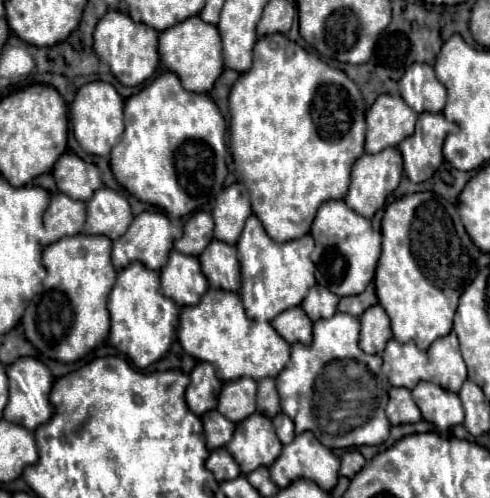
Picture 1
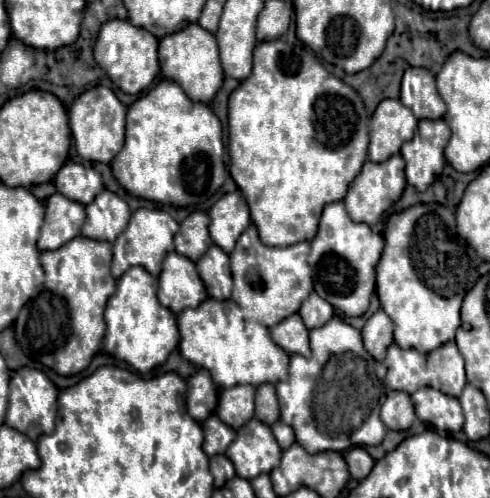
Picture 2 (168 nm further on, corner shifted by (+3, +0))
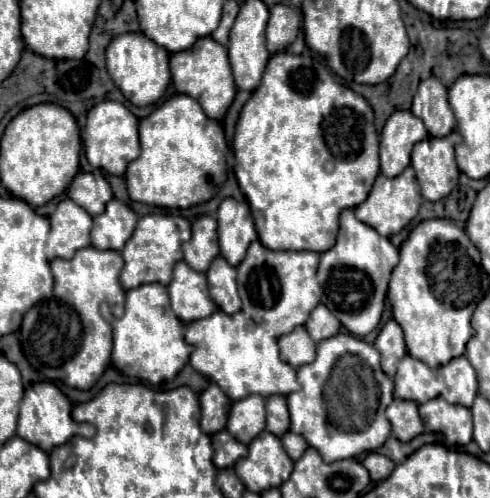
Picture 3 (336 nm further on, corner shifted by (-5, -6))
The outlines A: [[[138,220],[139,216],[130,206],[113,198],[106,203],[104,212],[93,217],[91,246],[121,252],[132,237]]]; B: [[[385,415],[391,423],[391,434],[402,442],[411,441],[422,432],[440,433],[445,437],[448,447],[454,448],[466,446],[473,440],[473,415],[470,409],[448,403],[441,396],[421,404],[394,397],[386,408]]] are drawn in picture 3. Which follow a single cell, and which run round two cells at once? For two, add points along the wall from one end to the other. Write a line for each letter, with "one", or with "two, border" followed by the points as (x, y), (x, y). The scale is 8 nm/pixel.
A: one
B: two, border (418, 404), (418, 414), (422, 419), (425, 431)

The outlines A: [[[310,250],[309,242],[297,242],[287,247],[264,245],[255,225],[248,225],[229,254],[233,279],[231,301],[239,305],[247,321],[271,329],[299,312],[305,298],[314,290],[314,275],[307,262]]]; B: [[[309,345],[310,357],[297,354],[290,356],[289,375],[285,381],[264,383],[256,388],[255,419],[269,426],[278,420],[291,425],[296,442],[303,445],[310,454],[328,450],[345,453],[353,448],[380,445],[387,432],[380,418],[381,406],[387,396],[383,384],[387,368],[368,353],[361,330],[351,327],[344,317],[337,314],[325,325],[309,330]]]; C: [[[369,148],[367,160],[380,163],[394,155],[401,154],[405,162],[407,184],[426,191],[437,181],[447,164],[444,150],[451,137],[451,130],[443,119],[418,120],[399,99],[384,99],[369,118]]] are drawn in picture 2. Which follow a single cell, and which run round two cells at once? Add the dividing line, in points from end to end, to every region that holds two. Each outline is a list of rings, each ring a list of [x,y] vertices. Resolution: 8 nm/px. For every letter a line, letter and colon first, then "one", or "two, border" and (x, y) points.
A: one
B: two, border (275, 384), (274, 388), (278, 397), (280, 419)
C: two, border (419, 120), (414, 135), (400, 147), (401, 153)

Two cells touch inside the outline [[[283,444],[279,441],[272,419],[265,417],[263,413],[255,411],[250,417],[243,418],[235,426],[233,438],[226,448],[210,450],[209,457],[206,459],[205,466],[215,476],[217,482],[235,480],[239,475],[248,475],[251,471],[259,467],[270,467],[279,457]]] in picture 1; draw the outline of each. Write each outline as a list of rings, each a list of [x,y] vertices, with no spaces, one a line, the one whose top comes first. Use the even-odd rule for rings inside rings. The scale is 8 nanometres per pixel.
[[[256,410],[236,424],[233,438],[226,449],[239,464],[241,474],[247,476],[259,467],[270,467],[279,457],[283,446],[276,435],[272,419]]]
[[[226,448],[210,450],[209,457],[206,459],[205,466],[215,476],[217,482],[235,480],[241,474],[241,468],[231,453]]]

